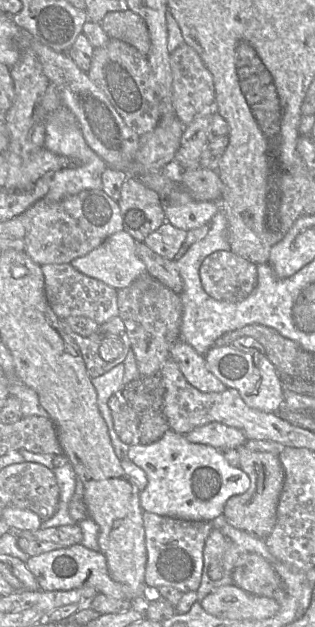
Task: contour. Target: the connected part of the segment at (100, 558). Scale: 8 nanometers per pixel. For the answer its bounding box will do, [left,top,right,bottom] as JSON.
[27,544,132,600]

